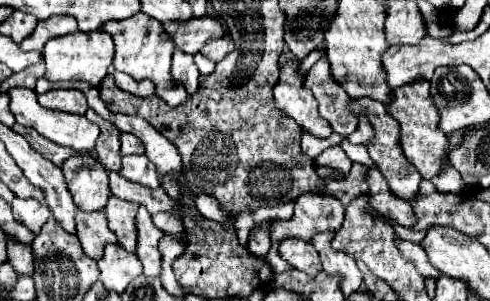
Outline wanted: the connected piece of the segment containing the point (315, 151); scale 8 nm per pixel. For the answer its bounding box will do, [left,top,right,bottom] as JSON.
[302,131,342,159]

